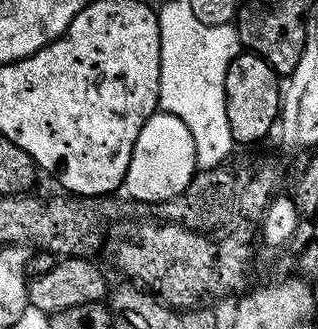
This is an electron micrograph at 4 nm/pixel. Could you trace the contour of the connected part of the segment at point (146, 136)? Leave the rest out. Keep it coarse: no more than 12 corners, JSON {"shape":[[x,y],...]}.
{"shape":[[155,113],[136,137],[125,194],[164,203],[190,184],[196,145]]}

